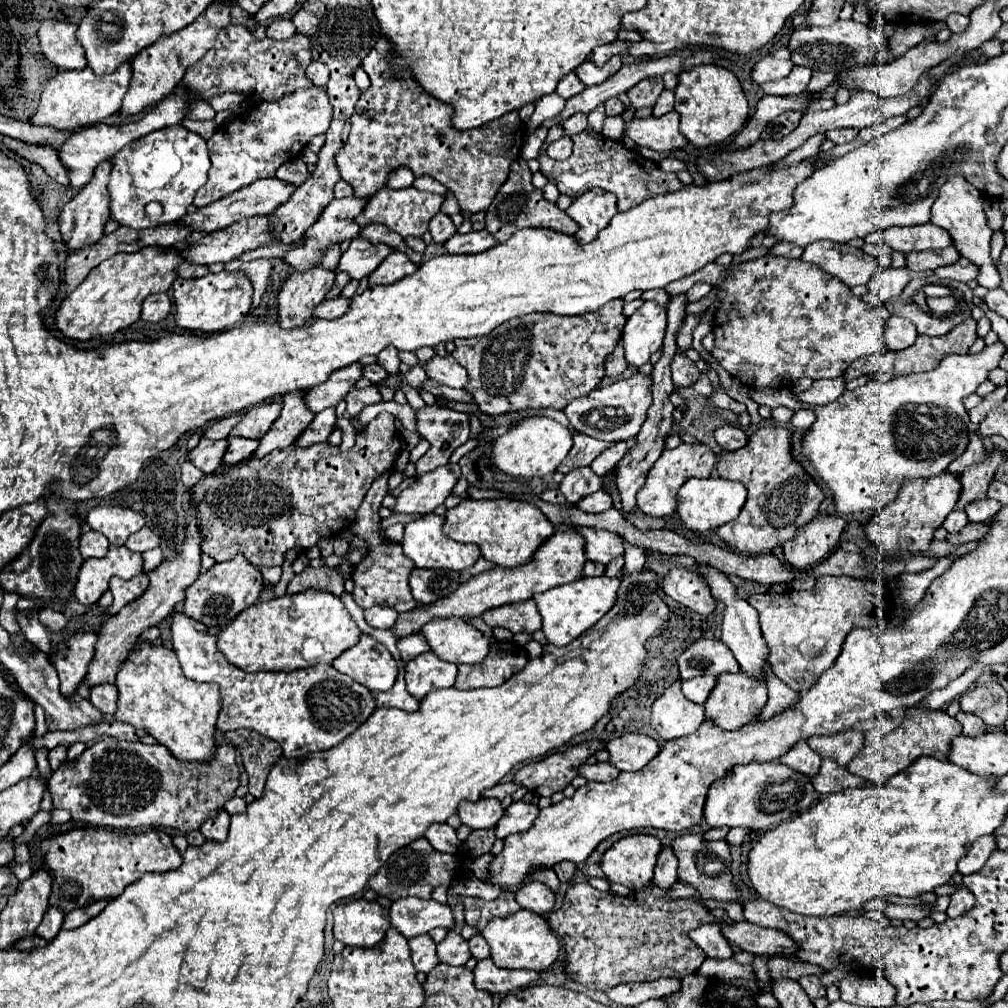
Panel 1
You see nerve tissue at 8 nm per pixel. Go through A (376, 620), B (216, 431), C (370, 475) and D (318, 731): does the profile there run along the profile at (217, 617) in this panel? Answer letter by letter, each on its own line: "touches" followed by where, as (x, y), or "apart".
A: apart
B: apart
C: touches (243, 556)
D: touches (186, 614)

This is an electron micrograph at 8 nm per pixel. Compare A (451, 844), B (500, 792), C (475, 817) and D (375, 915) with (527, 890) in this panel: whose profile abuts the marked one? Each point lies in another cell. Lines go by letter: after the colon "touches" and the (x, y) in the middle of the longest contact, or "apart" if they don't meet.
A: apart
B: apart
C: apart
D: apart

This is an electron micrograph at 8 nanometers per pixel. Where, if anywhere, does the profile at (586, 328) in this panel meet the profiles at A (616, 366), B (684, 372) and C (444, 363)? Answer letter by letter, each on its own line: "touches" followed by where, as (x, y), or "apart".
A: touches (606, 358)
B: apart
C: touches (463, 368)

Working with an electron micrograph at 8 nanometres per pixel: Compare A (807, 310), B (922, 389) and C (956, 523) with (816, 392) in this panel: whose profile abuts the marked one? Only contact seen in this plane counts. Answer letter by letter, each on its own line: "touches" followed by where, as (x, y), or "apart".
A: touches (828, 378)
B: touches (829, 401)
C: apart

